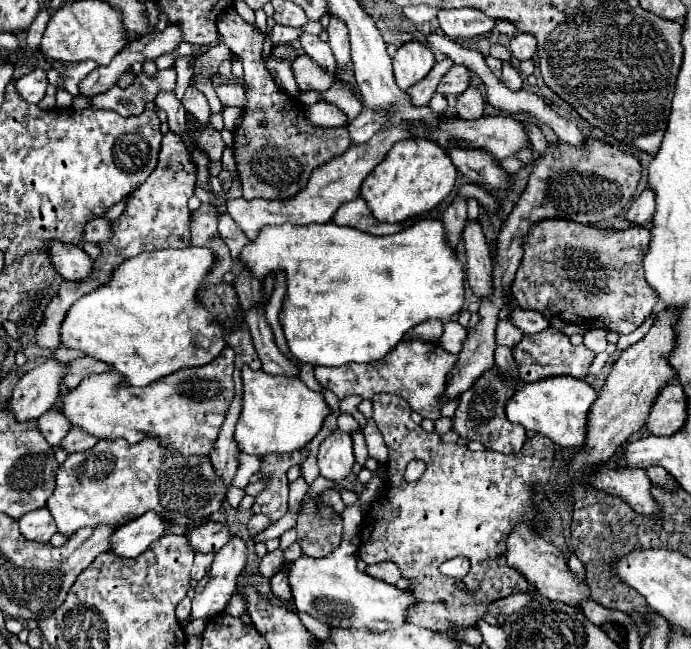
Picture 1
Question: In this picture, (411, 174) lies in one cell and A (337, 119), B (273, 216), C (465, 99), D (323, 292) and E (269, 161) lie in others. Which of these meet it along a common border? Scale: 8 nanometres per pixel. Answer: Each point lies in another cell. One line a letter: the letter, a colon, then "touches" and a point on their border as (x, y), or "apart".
A: apart
B: touches (379, 163)
C: apart
D: touches (422, 215)
E: apart

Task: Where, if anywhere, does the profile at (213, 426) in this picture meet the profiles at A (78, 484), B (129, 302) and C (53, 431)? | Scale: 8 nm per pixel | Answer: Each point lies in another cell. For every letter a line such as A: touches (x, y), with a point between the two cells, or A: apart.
A: touches (159, 445)
B: touches (169, 374)
C: touches (67, 417)

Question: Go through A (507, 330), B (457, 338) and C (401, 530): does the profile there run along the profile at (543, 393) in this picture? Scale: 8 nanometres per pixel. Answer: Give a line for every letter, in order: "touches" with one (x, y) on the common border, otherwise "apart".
A: apart
B: apart
C: touches (547, 437)

